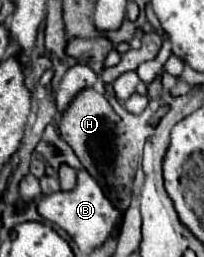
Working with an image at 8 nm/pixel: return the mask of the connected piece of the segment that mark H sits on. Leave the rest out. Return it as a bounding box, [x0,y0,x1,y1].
[56,88,132,214]

